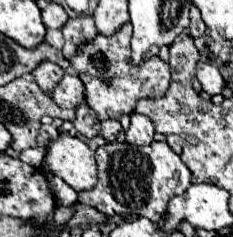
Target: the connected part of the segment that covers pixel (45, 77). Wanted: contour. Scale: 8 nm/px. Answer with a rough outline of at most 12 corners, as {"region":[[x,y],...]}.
{"region":[[41,62],[33,78],[45,94],[63,78],[65,70]]}

